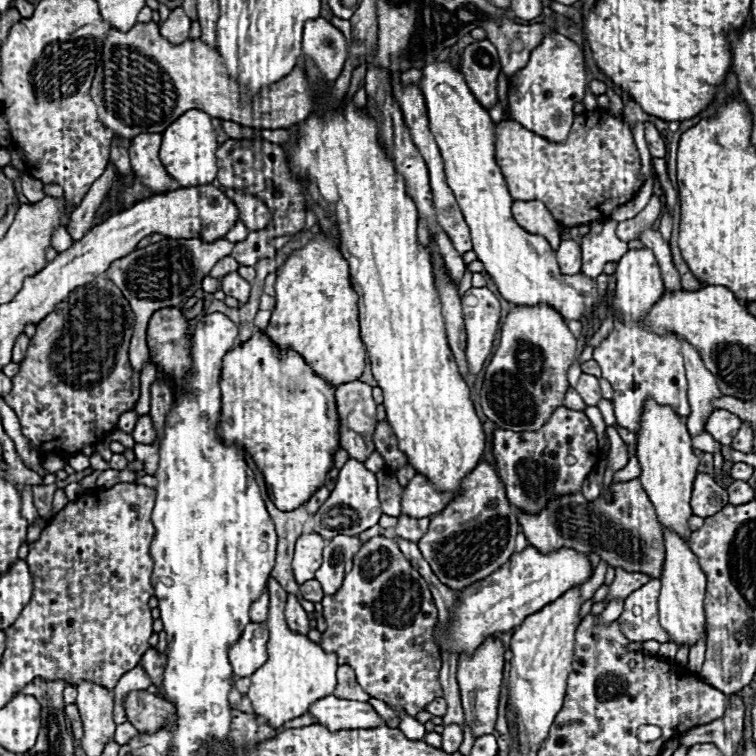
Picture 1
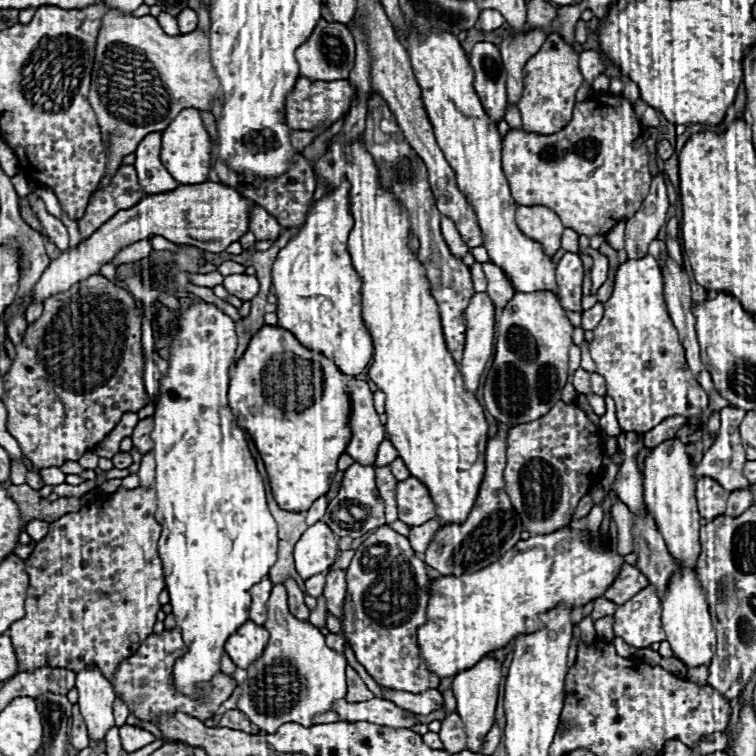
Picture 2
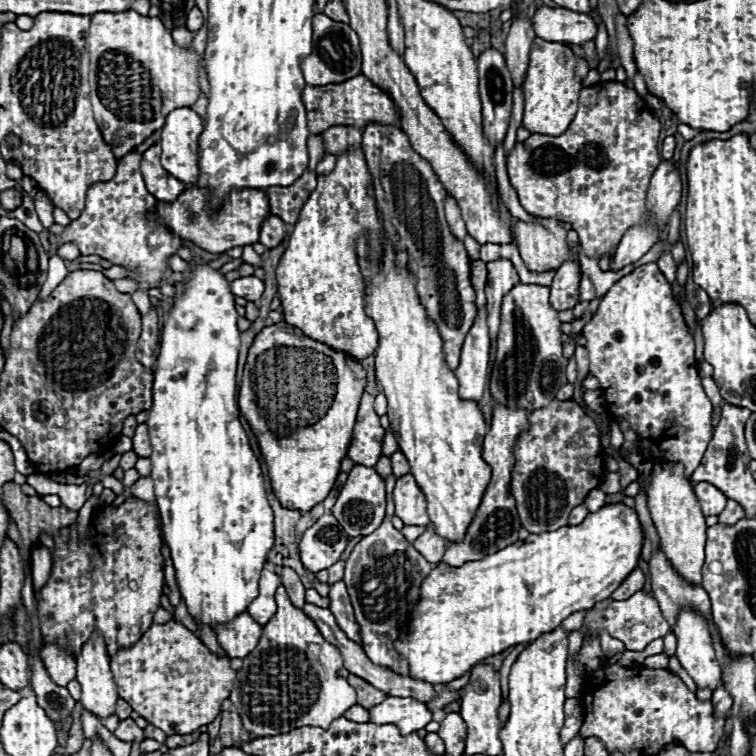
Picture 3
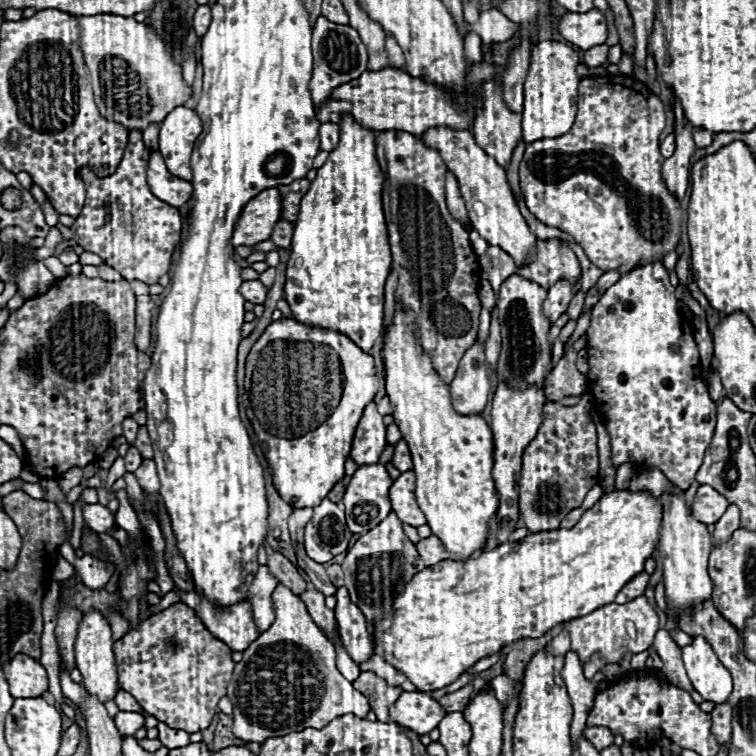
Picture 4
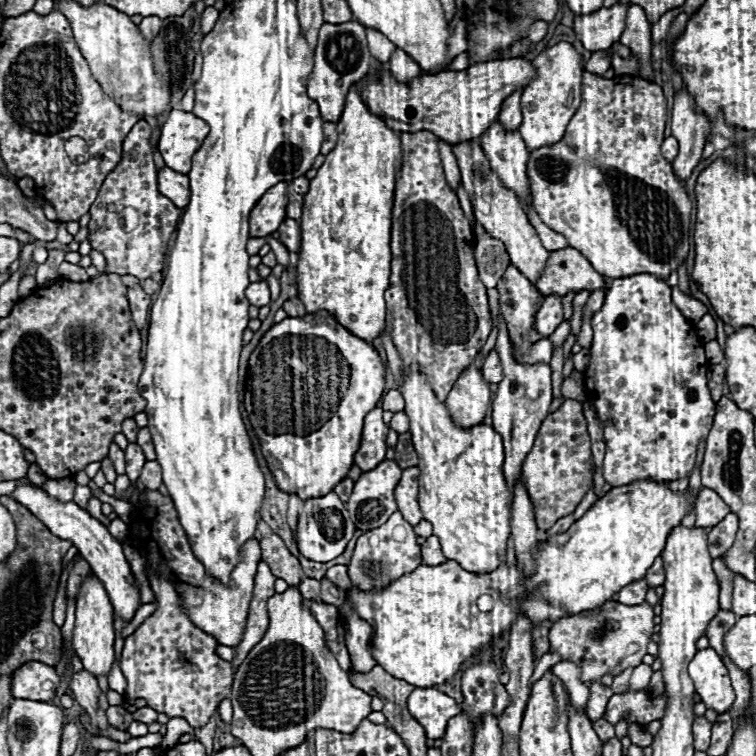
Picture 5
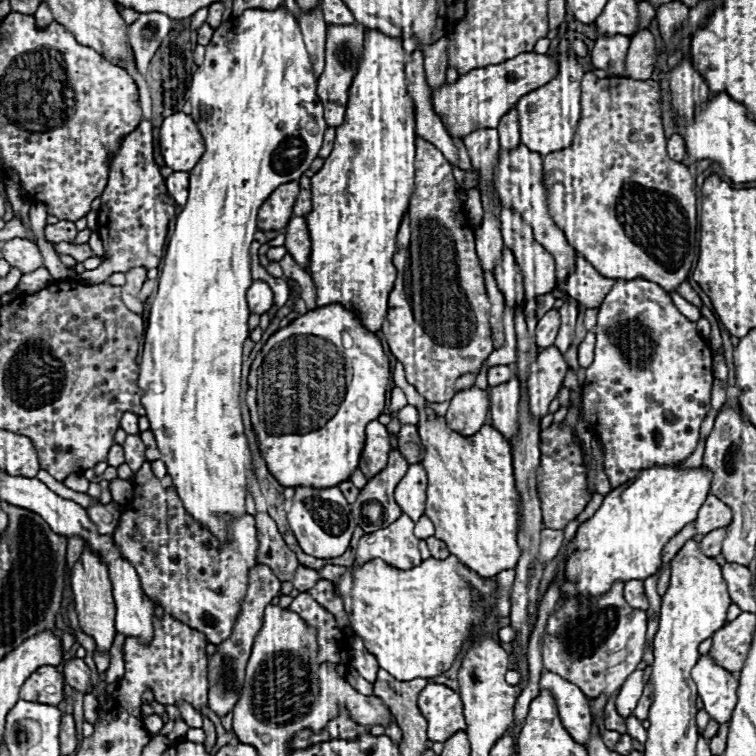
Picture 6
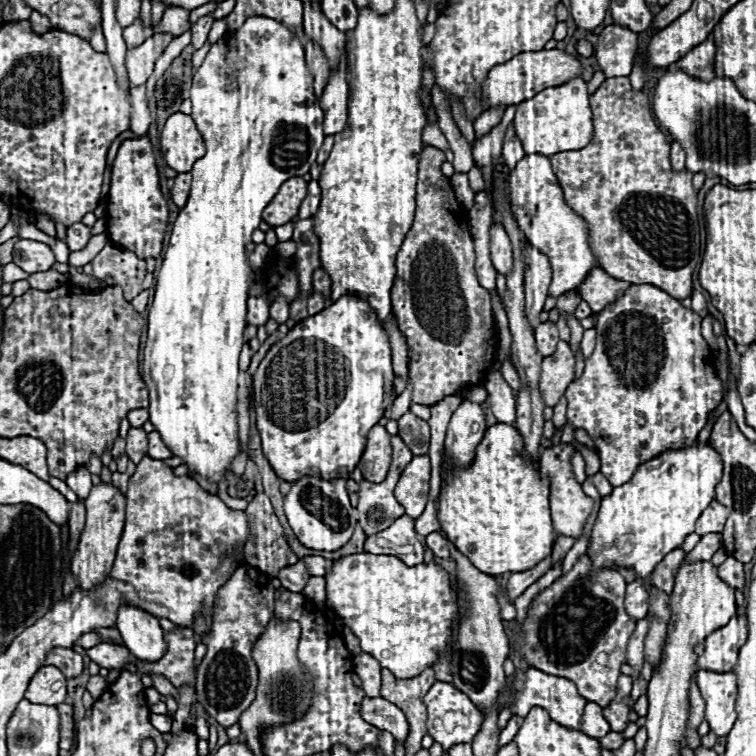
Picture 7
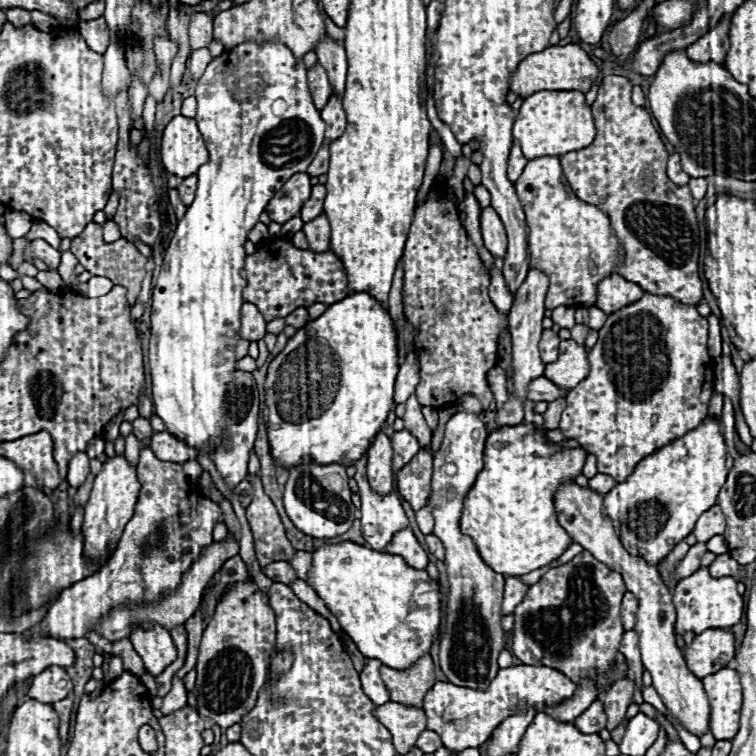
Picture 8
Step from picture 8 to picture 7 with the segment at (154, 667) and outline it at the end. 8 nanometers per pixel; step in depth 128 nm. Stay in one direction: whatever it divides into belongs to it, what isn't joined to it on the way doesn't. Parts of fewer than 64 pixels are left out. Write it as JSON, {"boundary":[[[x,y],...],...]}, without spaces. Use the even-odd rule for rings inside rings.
{"boundary":[[[122,604],[118,608],[116,628],[122,634],[122,640],[126,648],[140,660],[160,660],[162,652],[166,650],[164,644],[164,632],[158,624],[158,618],[154,614],[148,614],[146,610]]]}

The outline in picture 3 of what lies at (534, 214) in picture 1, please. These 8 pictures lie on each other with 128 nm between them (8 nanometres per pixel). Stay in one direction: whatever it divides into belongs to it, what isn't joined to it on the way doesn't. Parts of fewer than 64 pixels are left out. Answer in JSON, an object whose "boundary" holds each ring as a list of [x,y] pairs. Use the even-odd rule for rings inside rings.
{"boundary":[[[532,216],[532,222],[518,220],[516,244],[528,270],[546,272],[570,258],[566,228],[556,218]]]}

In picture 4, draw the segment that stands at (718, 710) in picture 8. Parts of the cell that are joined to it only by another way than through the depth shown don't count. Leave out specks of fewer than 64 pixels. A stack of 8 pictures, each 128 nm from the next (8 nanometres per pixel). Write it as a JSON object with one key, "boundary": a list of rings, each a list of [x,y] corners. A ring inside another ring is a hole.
{"boundary":[[[692,636],[692,642],[682,648],[682,660],[692,686],[702,694],[704,700],[714,704],[728,700],[732,688],[730,672],[726,672],[702,636]]]}

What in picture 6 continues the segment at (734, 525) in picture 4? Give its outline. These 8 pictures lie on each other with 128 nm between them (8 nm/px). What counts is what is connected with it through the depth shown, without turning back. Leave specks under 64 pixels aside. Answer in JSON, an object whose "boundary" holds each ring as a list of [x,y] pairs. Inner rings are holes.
{"boundary":[[[718,528],[718,530],[712,530],[708,532],[704,538],[702,538],[702,550],[706,556],[718,556],[720,554],[720,548],[722,548],[722,540],[726,536],[726,528]]]}

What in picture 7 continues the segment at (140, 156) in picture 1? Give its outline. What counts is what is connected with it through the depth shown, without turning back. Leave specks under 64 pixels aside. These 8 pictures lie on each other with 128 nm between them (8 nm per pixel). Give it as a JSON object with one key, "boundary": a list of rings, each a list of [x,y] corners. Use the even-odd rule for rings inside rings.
{"boundary":[[[186,172],[186,174],[178,174],[174,178],[174,188],[172,188],[172,200],[176,206],[184,206],[186,200],[188,200],[188,194],[190,194],[190,180],[192,176]]]}

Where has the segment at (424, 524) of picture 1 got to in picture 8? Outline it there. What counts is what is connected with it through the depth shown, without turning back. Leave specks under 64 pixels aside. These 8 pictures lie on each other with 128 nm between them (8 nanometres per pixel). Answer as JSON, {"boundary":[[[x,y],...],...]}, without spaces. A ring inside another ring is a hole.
{"boundary":[[[428,534],[428,536],[426,536],[426,544],[428,544],[428,550],[430,550],[438,560],[444,560],[444,546],[442,546],[442,542],[440,542],[434,534]]]}

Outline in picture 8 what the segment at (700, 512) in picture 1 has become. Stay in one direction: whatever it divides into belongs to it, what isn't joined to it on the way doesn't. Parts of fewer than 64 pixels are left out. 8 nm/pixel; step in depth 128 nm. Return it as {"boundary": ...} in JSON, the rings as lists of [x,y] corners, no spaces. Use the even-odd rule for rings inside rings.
{"boundary":[[[712,506],[708,512],[704,512],[694,528],[694,536],[698,538],[698,542],[708,542],[712,536],[722,534],[726,528],[726,518],[720,510],[720,506]]]}

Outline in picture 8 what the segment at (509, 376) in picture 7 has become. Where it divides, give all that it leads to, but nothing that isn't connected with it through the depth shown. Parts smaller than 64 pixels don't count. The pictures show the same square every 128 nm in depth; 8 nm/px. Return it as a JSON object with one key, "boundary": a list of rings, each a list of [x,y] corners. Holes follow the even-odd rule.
{"boundary":[[[536,378],[528,386],[528,400],[534,400],[534,402],[552,402],[564,394],[566,390],[560,390],[556,384],[552,384],[546,378]]]}

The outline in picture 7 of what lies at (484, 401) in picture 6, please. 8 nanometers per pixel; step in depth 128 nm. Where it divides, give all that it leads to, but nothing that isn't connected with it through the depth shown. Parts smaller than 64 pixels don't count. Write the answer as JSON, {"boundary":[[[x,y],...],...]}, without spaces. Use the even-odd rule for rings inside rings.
{"boundary":[[[462,400],[462,404],[454,410],[452,420],[446,432],[446,452],[454,458],[458,466],[468,466],[474,460],[474,448],[480,444],[486,432],[482,406],[470,400]]]}

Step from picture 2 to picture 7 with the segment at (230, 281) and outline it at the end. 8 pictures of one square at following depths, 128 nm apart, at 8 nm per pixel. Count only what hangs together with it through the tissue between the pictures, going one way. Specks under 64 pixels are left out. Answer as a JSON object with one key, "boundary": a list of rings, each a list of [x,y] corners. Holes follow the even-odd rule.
{"boundary":[[[250,296],[248,298],[248,324],[254,324],[254,326],[262,326],[266,324],[268,320],[268,300],[266,296]]]}

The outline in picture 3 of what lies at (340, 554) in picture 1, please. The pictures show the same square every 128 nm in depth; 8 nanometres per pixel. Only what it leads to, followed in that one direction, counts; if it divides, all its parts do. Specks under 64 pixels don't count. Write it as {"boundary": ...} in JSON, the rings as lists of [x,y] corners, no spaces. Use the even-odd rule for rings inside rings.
{"boundary":[[[342,580],[330,584],[330,592],[328,592],[328,598],[330,598],[330,612],[334,614],[338,626],[342,628],[342,632],[360,644],[358,640],[358,624],[354,620],[354,612],[352,612],[352,604],[350,604],[350,596],[346,592],[346,584]]]}

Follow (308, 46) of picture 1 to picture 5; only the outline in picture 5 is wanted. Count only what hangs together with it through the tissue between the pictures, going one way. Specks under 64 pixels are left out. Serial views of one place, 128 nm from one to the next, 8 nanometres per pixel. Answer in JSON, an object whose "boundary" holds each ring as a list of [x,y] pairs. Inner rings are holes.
{"boundary":[[[354,20],[344,24],[328,24],[328,22],[322,24],[314,50],[314,68],[306,80],[306,88],[308,88],[308,96],[318,102],[320,114],[326,122],[336,122],[340,118],[348,88],[360,78],[364,78],[370,66],[372,66],[372,58],[368,52],[364,26],[360,26]]]}

